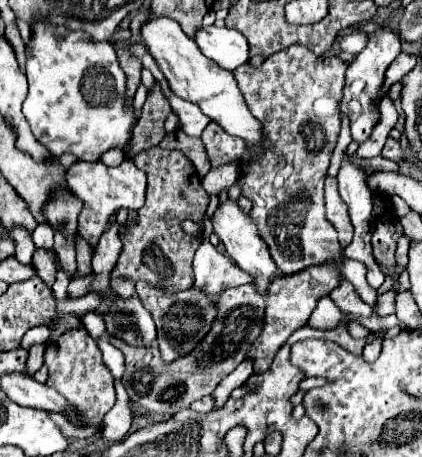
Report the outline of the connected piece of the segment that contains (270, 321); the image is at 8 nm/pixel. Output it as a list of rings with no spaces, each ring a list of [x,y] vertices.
[[[336,264],[326,266],[310,266],[308,270],[284,278],[274,278],[272,286],[268,286],[266,294],[266,308],[264,308],[264,328],[260,332],[260,338],[252,344],[252,350],[248,350],[246,360],[252,360],[254,374],[262,374],[272,364],[272,358],[276,356],[276,350],[288,340],[288,336],[304,326],[310,318],[310,314],[316,308],[316,302],[320,296],[328,296],[340,282],[340,268]]]

